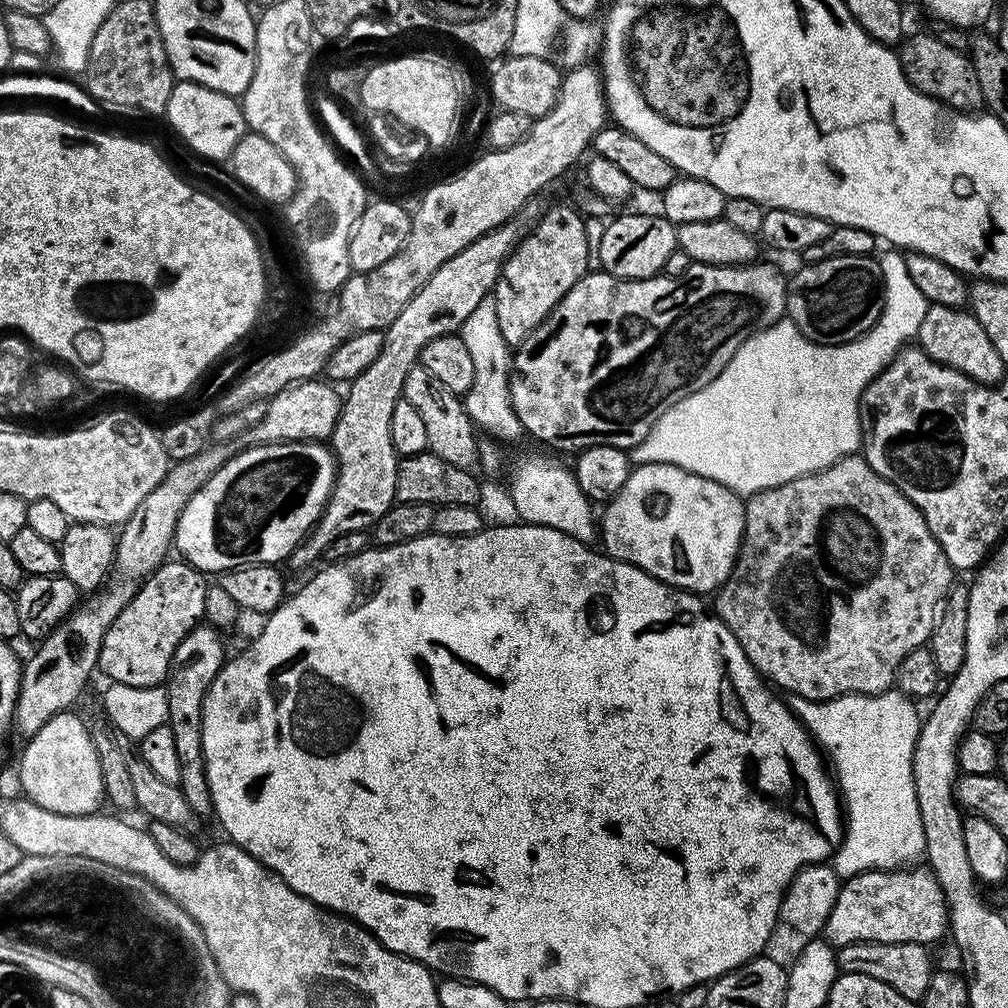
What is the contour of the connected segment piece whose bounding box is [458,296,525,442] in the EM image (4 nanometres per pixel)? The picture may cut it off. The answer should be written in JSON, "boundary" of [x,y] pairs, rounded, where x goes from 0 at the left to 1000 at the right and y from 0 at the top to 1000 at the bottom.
{"boundary":[[[483,294],[464,315],[454,332],[458,339],[462,339],[462,347],[466,347],[466,355],[470,355],[470,379],[463,386],[462,396],[459,398],[462,411],[478,430],[485,429],[489,438],[512,437],[521,432],[518,419],[508,402],[506,391],[506,344],[499,337],[494,323],[494,308],[489,295]]]}

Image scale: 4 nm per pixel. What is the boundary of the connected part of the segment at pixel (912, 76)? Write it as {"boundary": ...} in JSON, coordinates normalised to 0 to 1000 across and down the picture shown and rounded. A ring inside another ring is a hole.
{"boundary":[[[921,32],[904,36],[896,41],[891,52],[893,64],[897,67],[902,81],[911,90],[918,91],[919,94],[927,96],[941,107],[947,107],[949,111],[967,112],[971,108],[968,106],[976,103],[976,94],[974,85],[970,85],[970,73],[966,69],[963,59],[957,53],[955,56],[950,49],[943,48],[938,41],[932,40]]]}

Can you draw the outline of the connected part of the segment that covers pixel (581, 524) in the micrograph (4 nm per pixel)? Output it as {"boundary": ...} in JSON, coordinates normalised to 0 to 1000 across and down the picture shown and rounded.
{"boundary":[[[536,452],[518,457],[509,466],[506,493],[519,519],[546,522],[580,538],[586,537],[586,532],[593,528],[592,517],[591,520],[587,517],[588,497],[577,490],[570,467],[563,465],[563,468],[558,461],[547,460]]]}

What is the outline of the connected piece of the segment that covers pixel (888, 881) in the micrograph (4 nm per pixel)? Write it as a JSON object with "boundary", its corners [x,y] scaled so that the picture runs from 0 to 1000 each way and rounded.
{"boundary":[[[866,862],[840,870],[817,911],[816,932],[831,940],[848,936],[909,935],[921,938],[938,929],[942,918],[933,876],[926,864],[907,862]]]}

